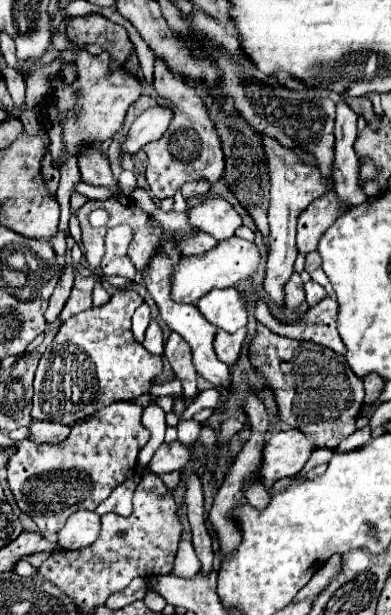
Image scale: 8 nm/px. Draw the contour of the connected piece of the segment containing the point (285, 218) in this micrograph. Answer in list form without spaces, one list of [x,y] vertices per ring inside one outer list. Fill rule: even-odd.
[[[260,134],[262,150],[266,154],[266,166],[270,174],[270,206],[268,206],[268,224],[270,224],[270,236],[268,236],[268,256],[266,256],[266,278],[264,278],[264,290],[270,296],[270,300],[284,308],[284,284],[292,276],[292,266],[298,256],[296,250],[296,220],[306,210],[306,206],[322,196],[330,182],[322,180],[316,166],[302,164],[298,156],[280,146],[274,138]]]

